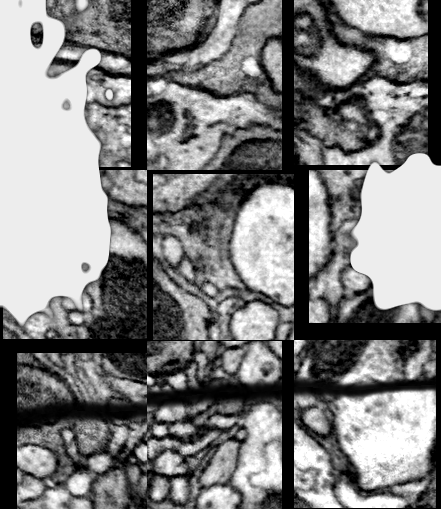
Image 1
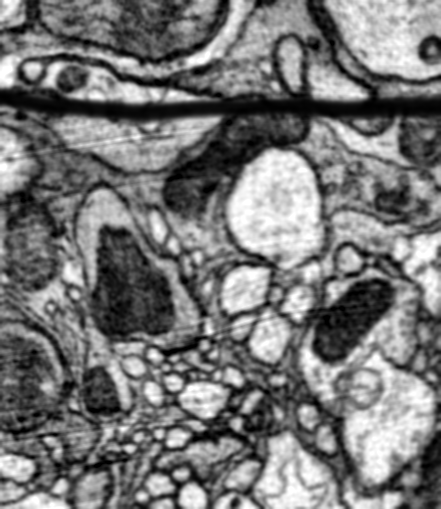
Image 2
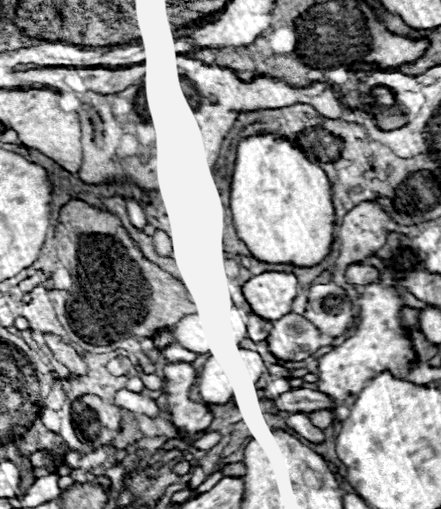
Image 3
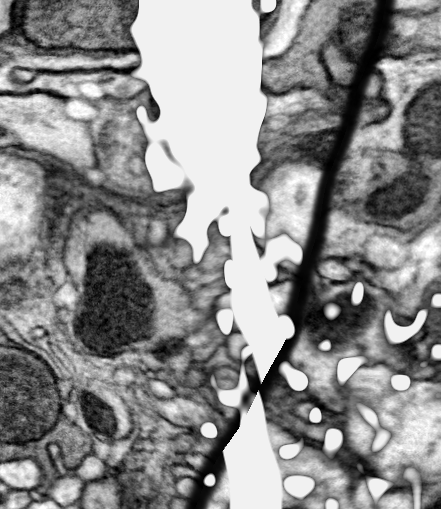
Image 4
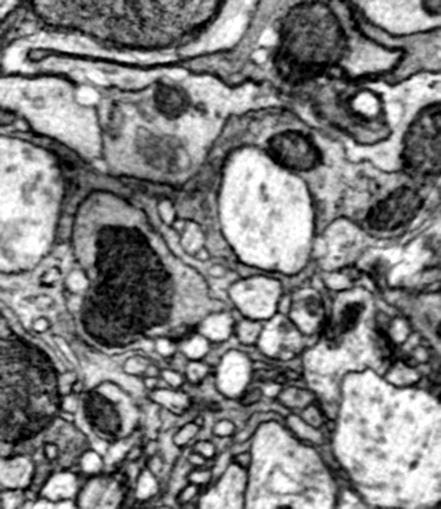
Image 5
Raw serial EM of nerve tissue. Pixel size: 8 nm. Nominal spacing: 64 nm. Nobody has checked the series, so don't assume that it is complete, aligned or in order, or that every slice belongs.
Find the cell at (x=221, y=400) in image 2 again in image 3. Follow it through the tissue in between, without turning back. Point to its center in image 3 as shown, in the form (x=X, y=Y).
(x=136, y=403)

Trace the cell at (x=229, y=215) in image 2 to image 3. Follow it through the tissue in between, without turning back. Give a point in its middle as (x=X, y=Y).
(x=282, y=208)

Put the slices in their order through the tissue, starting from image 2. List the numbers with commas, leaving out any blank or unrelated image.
2, 1, 4, 5, 3

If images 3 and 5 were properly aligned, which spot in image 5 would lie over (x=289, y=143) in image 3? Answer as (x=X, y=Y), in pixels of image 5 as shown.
(x=271, y=149)

